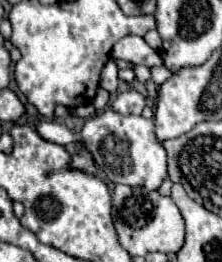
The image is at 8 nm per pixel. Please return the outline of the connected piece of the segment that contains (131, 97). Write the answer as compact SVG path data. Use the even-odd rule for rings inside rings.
M133 89L125 91L125 93L119 93L111 103L109 103L109 109L121 113L121 115L141 115L145 107L145 97Z

